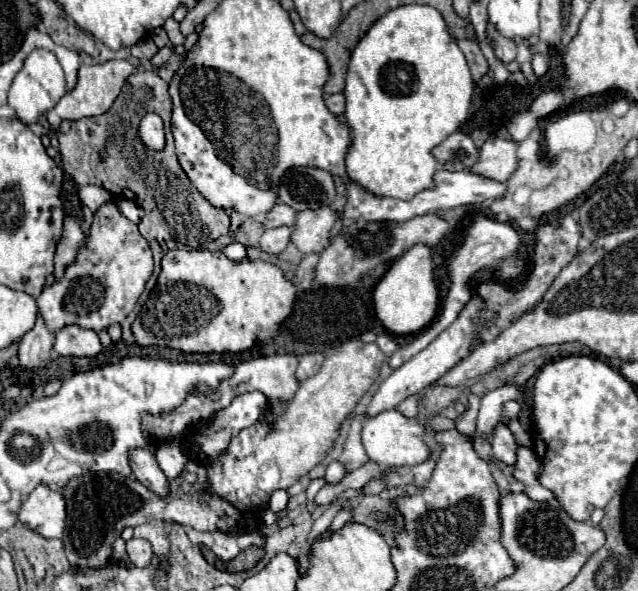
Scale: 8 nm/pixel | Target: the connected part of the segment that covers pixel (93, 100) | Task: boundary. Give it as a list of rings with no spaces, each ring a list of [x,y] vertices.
[[[107,61],[103,65],[89,65],[89,63],[83,63],[79,67],[79,75],[77,75],[77,85],[67,91],[61,101],[45,113],[51,129],[59,129],[59,123],[69,119],[69,121],[77,121],[77,119],[83,119],[83,117],[95,117],[95,115],[101,115],[105,113],[113,101],[117,99],[119,91],[121,91],[121,85],[123,81],[131,75],[133,71],[133,65],[129,61]]]

